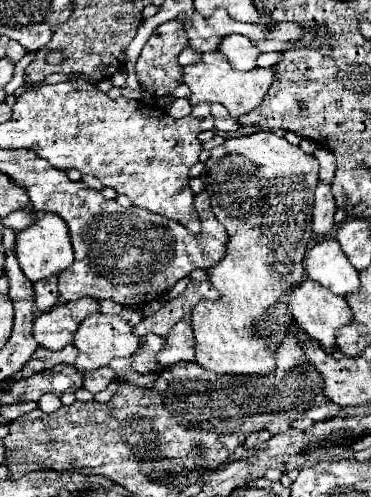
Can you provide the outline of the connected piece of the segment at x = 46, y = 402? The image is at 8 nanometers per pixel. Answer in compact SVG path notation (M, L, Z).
M52 394L42 396L42 400L38 402L38 408L40 408L42 412L54 412L54 410L58 410L60 406L62 406L60 398L58 398L58 396L52 396Z

